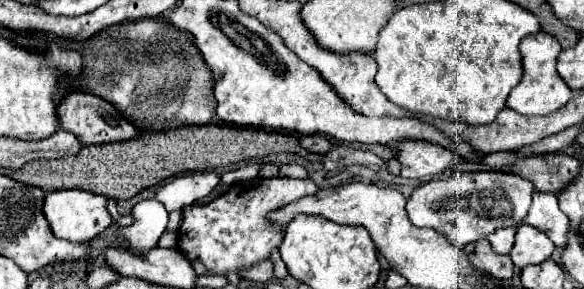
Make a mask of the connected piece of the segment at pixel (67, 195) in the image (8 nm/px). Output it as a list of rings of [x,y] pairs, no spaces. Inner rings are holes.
[[[56,190],[46,194],[44,214],[56,238],[62,238],[68,242],[88,242],[98,234],[102,234],[112,224],[108,202],[110,202],[108,196],[92,194],[86,190]]]

